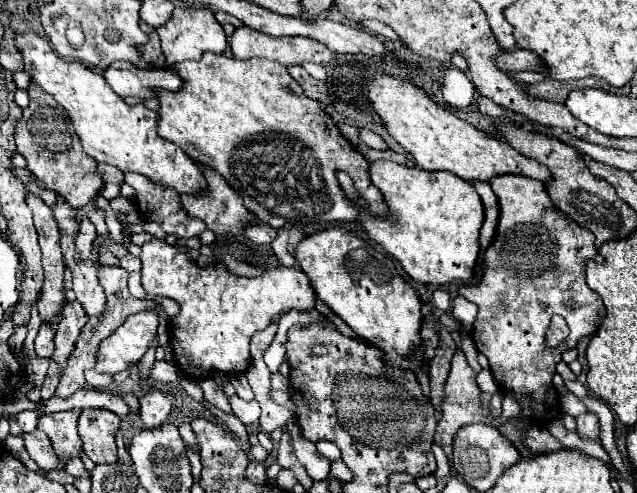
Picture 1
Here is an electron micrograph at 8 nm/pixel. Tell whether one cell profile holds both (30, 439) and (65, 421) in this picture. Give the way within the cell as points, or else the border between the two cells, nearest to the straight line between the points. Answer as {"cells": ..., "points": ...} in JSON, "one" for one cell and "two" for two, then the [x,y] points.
{"cells":"two","points":[[37,429],[42,430],[49,437],[49,440],[52,442],[54,448],[54,453],[57,453],[58,457],[65,464]]}

